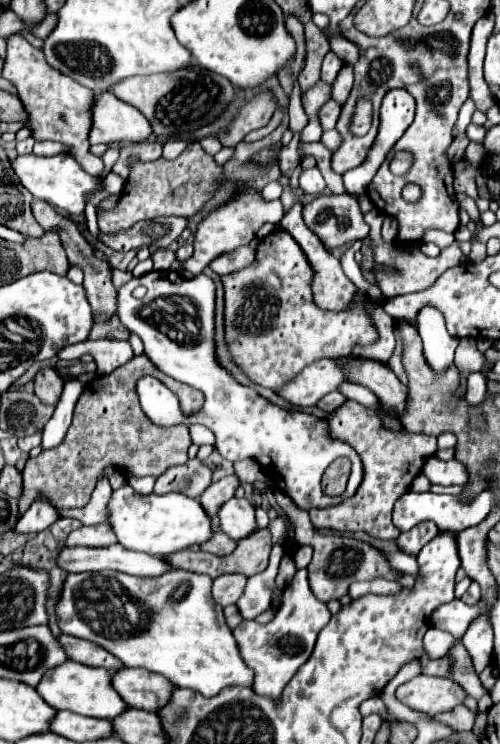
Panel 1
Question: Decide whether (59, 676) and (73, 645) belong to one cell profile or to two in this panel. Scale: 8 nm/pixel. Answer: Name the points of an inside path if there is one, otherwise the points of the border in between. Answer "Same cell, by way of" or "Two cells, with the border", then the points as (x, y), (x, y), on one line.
Two cells, with the border (67, 660), (77, 661), (78, 663), (89, 665), (90, 667), (103, 667), (104, 669), (107, 669), (109, 672), (111, 672)

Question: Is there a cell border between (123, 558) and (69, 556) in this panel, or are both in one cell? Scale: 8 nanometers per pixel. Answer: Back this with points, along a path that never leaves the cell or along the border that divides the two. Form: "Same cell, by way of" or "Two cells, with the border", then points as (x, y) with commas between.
Same cell, by way of (96, 552)

